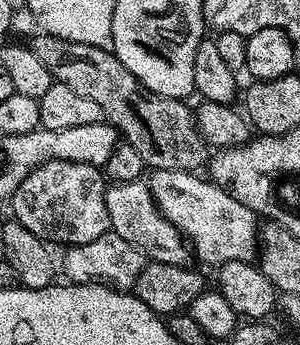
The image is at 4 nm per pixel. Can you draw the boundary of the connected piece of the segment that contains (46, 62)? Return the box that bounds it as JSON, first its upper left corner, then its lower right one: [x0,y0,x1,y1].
[31,34,211,172]

